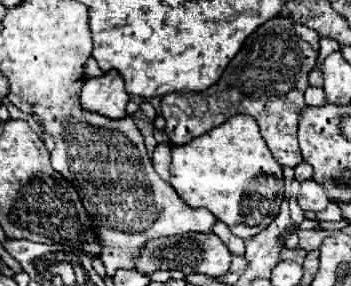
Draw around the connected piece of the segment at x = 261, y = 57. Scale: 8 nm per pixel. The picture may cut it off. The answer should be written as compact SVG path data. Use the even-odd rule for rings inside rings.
M279 16L267 20L263 26L259 26L243 44L239 54L231 60L231 64L225 68L223 76L207 90L203 92L169 92L161 98L161 116L165 118L165 134L173 144L189 144L193 138L203 136L215 126L221 126L225 120L229 120L235 114L249 114L259 122L261 136L267 140L267 146L275 160L281 166L297 166L303 158L299 152L297 144L297 122L299 122L299 112L305 106L303 94L307 88L307 74L313 70L315 60L319 56L319 46L309 44L305 38L307 28L295 24L289 16Z

